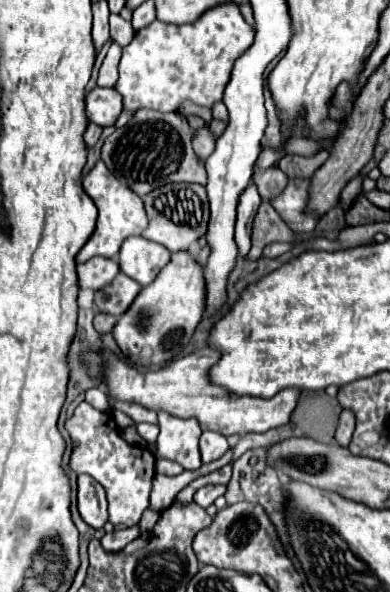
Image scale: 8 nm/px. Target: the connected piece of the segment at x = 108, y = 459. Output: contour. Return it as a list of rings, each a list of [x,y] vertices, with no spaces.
[[[86,401],[80,403],[74,415],[66,421],[66,429],[72,437],[72,455],[70,455],[70,469],[80,475],[86,473],[94,477],[104,489],[108,499],[108,513],[112,525],[126,525],[132,527],[140,521],[142,513],[148,507],[150,493],[152,493],[152,479],[154,479],[154,465],[156,457],[146,447],[136,447],[126,443],[120,437],[118,425],[110,413],[102,413],[88,405]]]

